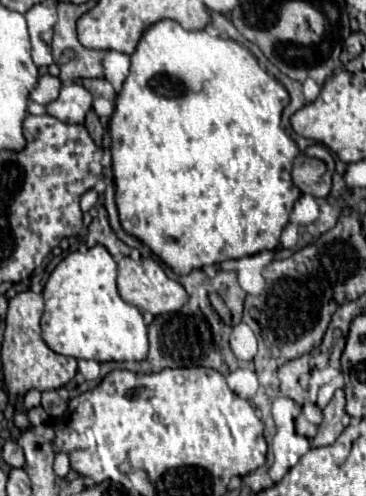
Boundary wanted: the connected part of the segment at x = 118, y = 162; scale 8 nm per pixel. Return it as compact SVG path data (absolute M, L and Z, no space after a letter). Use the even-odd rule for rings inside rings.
M160 20L152 24L142 34L134 54L130 56L130 62L132 62L130 74L116 96L116 106L108 120L108 134L112 138L110 152L112 152L112 170L114 170L114 184L116 184L116 206L118 206L118 216L120 216L120 224L124 232L130 236L136 236L140 242L150 246L150 250L164 264L168 264L176 274L182 274L182 276L194 268L220 264L230 258L244 258L244 256L258 254L262 250L276 250L280 244L280 234L290 220L292 206L300 198L300 190L296 190L296 186L290 180L292 160L298 154L298 146L280 126L282 110L290 100L286 88L272 76L268 76L264 68L260 68L258 60L246 46L230 38L212 36L206 30L196 30L196 32L184 30L178 22L172 22L172 20Z

